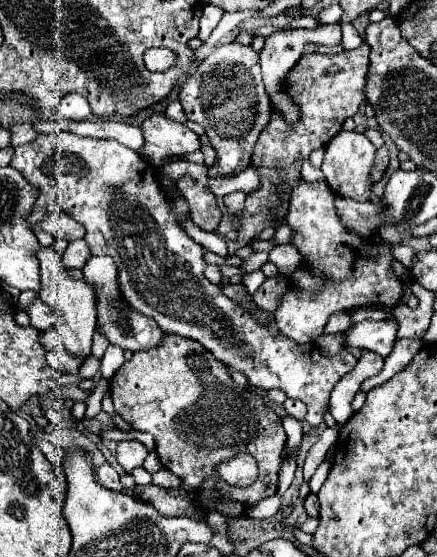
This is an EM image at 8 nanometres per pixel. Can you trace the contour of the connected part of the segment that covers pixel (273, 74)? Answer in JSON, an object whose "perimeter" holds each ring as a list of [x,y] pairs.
{"perimeter":[[[328,24],[328,26],[320,26],[316,30],[290,30],[290,32],[274,32],[272,36],[266,38],[264,50],[260,52],[260,64],[262,64],[262,76],[264,76],[264,84],[266,84],[266,92],[270,94],[272,106],[278,108],[280,116],[288,122],[294,124],[298,122],[298,104],[294,102],[294,98],[288,94],[288,74],[290,70],[296,66],[296,62],[302,56],[302,50],[306,44],[330,44],[336,46],[342,40],[342,30],[338,24]]]}

